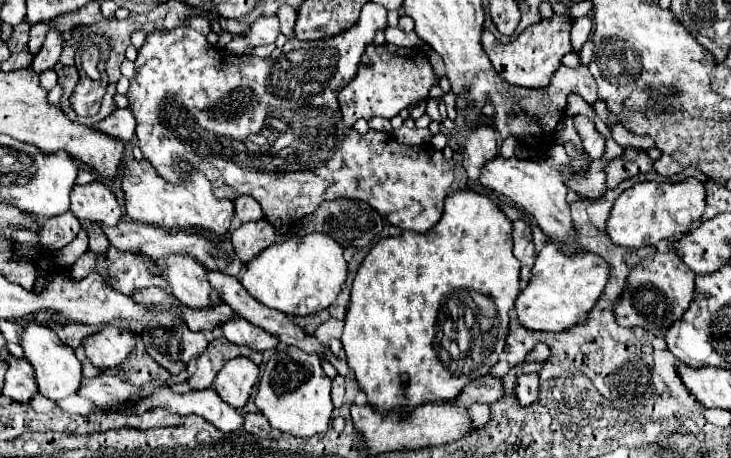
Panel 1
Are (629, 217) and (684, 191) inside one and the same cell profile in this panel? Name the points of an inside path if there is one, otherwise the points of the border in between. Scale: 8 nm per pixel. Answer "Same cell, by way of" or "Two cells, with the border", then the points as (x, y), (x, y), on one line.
Same cell, by way of (643, 211), (651, 200), (659, 200)

